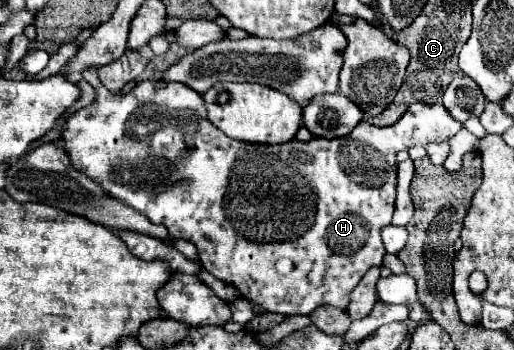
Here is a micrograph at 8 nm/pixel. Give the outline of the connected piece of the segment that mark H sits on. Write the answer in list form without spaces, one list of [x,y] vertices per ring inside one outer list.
[[[148,79],[136,83],[136,87],[126,93],[126,95],[112,95],[108,89],[98,85],[96,99],[94,103],[82,107],[80,111],[72,113],[68,121],[62,127],[60,141],[64,143],[64,149],[70,157],[70,163],[74,169],[84,173],[88,179],[96,181],[108,195],[114,199],[134,207],[138,213],[148,217],[156,225],[164,225],[170,231],[170,237],[174,239],[186,239],[192,241],[198,249],[198,259],[202,261],[202,267],[208,269],[208,273],[216,275],[218,279],[226,281],[228,285],[234,285],[244,297],[256,301],[252,303],[252,311],[256,315],[264,315],[266,309],[272,313],[282,313],[282,315],[310,315],[314,309],[330,305],[338,309],[346,309],[350,303],[350,293],[354,287],[360,283],[360,279],[366,275],[370,267],[380,267],[382,257],[386,253],[380,231],[390,225],[392,213],[394,213],[394,203],[396,203],[396,153],[402,149],[410,149],[412,145],[428,145],[428,143],[442,143],[448,141],[452,135],[458,133],[462,125],[442,107],[442,103],[436,105],[426,105],[426,103],[412,103],[404,117],[396,121],[390,127],[376,127],[370,125],[368,121],[360,121],[354,131],[342,139],[310,139],[310,141],[298,141],[292,139],[290,143],[284,145],[254,145],[254,143],[242,143],[236,139],[228,139],[218,127],[214,127],[206,119],[206,109],[202,107],[202,95],[190,89],[184,83],[176,81],[162,81],[162,79]]]

